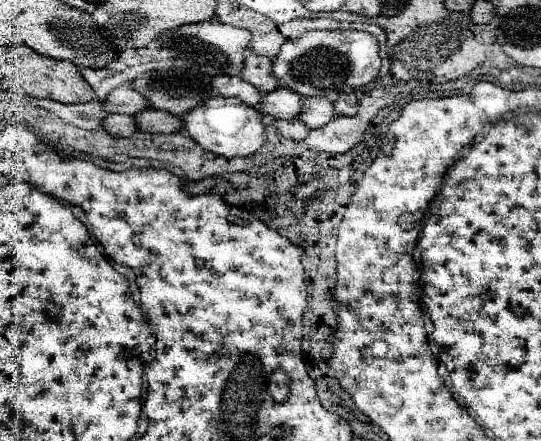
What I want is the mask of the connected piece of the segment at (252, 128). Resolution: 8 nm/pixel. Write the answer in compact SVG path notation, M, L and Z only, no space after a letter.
M212 97L208 101L204 101L204 105L182 115L180 119L182 119L182 129L202 149L212 151L214 155L222 155L222 157L252 155L262 147L262 143L266 139L262 115L254 107L242 103L236 97Z

